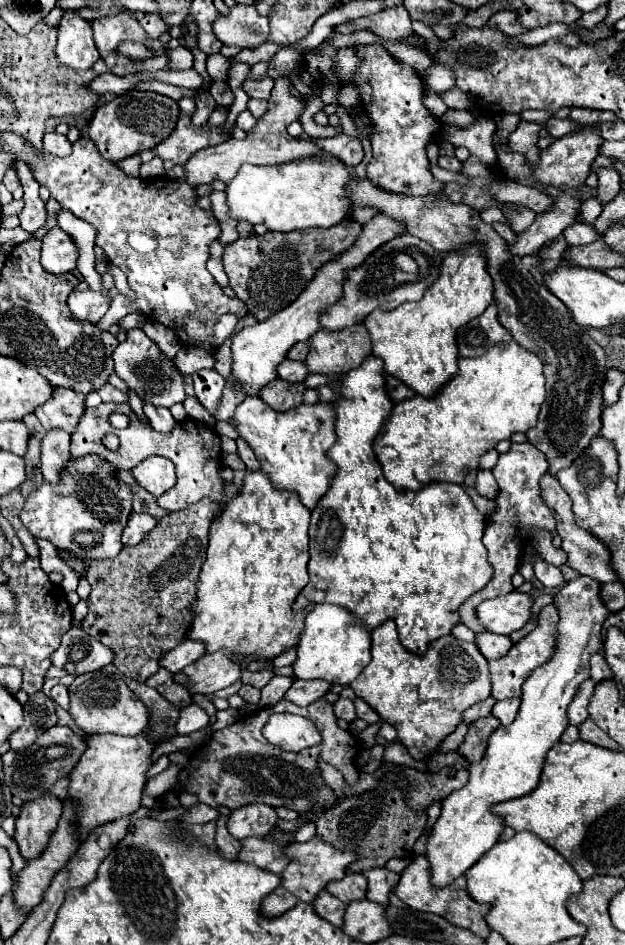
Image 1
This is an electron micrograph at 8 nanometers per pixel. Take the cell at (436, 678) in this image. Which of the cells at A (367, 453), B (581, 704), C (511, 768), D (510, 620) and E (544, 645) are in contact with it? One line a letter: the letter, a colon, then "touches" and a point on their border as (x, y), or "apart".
A: touches (400, 640)
B: apart
C: apart
D: apart
E: touches (488, 677)

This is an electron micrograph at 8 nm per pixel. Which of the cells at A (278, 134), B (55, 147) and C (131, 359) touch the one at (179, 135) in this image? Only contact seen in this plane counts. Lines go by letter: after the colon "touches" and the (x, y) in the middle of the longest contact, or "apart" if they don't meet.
A: touches (205, 147)
B: apart
C: apart

